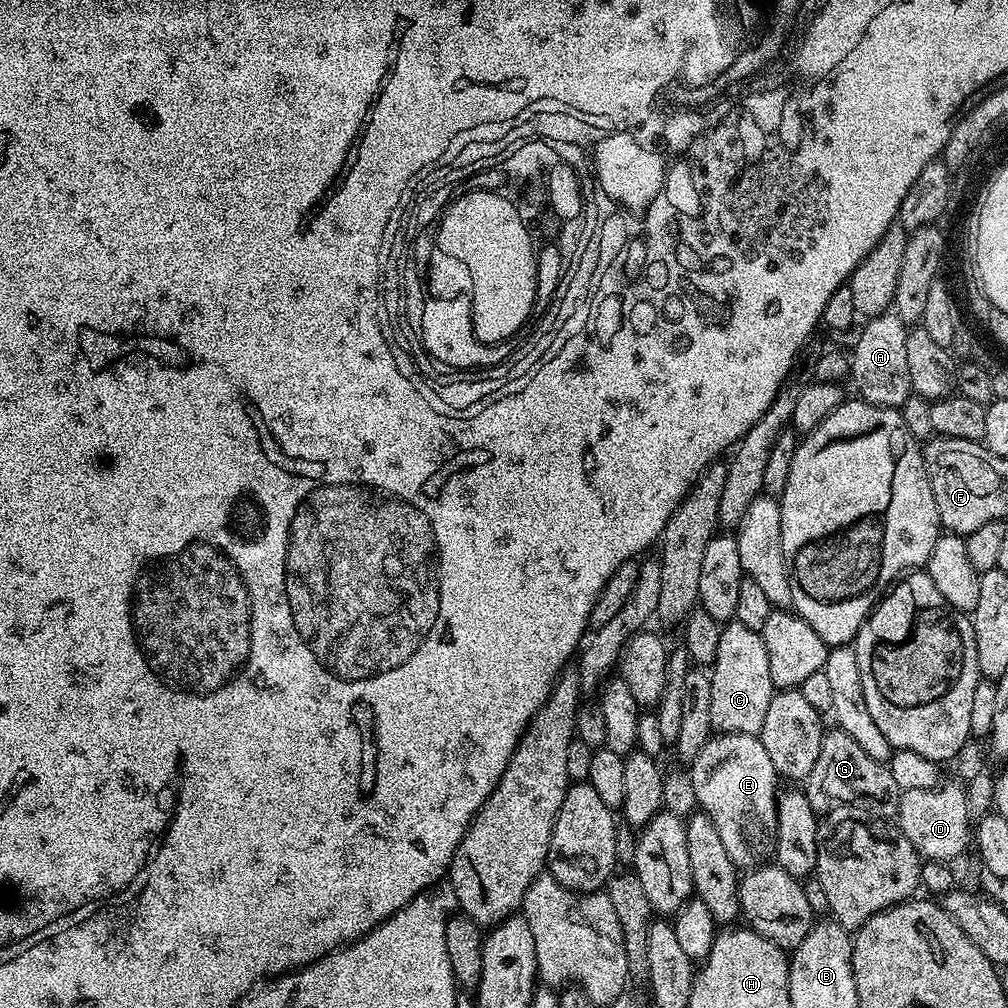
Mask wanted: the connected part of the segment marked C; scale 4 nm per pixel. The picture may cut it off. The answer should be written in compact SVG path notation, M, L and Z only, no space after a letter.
M739 622L729 623L720 633L720 646L710 679L710 718L713 729L720 734L759 734L768 717L774 695L774 685L770 678L770 654L766 652L763 635L757 629L747 628Z

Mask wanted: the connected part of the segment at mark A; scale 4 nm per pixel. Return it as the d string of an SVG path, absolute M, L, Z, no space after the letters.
M895 311L881 312L867 321L868 325L856 340L856 349L850 352L850 380L856 383L859 399L883 408L901 409L914 395L910 378L910 358L906 350L909 329Z

